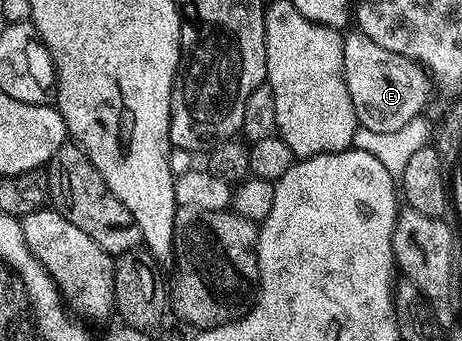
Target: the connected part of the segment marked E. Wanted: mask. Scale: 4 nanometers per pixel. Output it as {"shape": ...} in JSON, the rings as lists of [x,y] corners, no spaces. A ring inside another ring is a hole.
{"shape":[[[357,30],[350,31],[342,37],[342,73],[348,88],[348,98],[352,100],[352,110],[356,110],[359,125],[377,133],[391,133],[403,129],[408,122],[423,115],[431,103],[431,85],[428,83],[426,70],[413,60],[400,54],[392,54],[392,50],[384,50],[384,46],[376,46],[376,42],[368,38],[368,34]]]}

